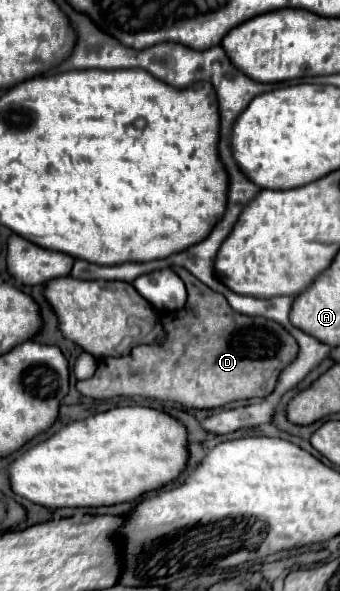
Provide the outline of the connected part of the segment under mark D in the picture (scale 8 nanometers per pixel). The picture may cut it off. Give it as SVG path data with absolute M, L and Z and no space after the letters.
M174 267L174 271L180 275L180 279L188 279L188 303L180 311L162 313L162 325L168 333L166 341L162 345L138 345L126 357L102 359L94 377L86 381L78 381L76 389L92 399L140 395L158 401L176 401L196 409L214 409L214 407L224 407L232 401L242 401L252 397L264 399L264 395L270 395L272 387L276 387L276 379L280 371L288 363L292 363L292 359L296 359L296 351L298 351L296 339L292 339L292 335L276 321L264 317L248 317L238 311L232 311L224 295L200 283L186 269Z

